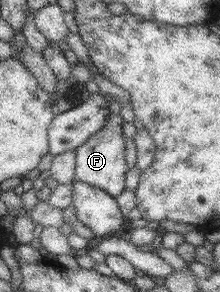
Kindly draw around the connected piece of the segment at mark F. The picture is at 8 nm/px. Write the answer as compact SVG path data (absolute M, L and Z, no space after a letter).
M110 99L110 115L100 129L98 134L92 135L82 146L75 149L76 169L75 179L90 184L95 188L100 188L117 198L124 189L126 190L126 172L128 162L126 162L126 145L123 135L122 125L124 120L120 116L120 103L116 99Z

